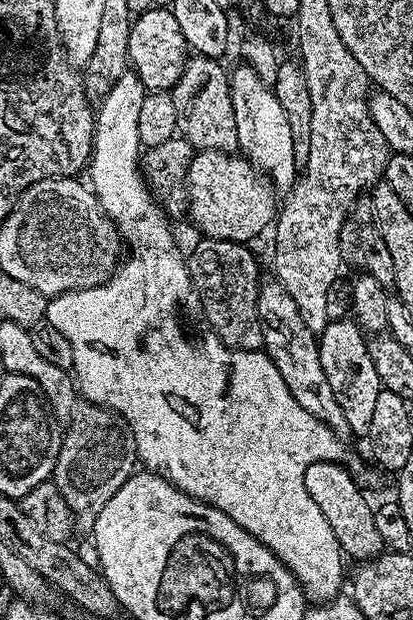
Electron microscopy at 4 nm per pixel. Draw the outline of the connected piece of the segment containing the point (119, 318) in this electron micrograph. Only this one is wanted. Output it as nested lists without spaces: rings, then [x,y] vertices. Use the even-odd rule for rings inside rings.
[[[128,71],[117,79],[117,83],[108,96],[101,102],[101,108],[95,115],[95,142],[91,148],[91,159],[89,162],[89,174],[91,173],[90,188],[93,190],[101,208],[106,211],[107,216],[116,223],[127,221],[121,225],[121,233],[131,244],[131,257],[127,262],[120,264],[114,274],[107,278],[102,285],[96,285],[94,289],[74,289],[68,293],[62,293],[60,297],[50,298],[47,302],[45,314],[46,324],[57,327],[65,339],[69,339],[69,347],[73,347],[73,376],[77,382],[78,392],[84,402],[92,405],[103,405],[111,409],[114,413],[120,413],[129,423],[133,431],[135,440],[135,452],[144,470],[156,473],[158,477],[164,477],[173,487],[185,491],[193,499],[205,503],[209,507],[217,507],[237,523],[237,527],[245,527],[253,539],[265,543],[281,563],[299,580],[299,585],[303,589],[306,600],[311,603],[326,603],[332,601],[334,597],[340,596],[342,587],[345,585],[345,573],[343,577],[343,561],[345,554],[341,546],[337,543],[337,535],[333,535],[333,527],[329,527],[329,519],[321,515],[321,507],[309,499],[309,491],[305,491],[305,471],[313,463],[318,461],[346,462],[347,449],[341,443],[341,438],[332,431],[321,419],[313,419],[297,399],[285,387],[285,379],[281,379],[281,371],[273,367],[273,363],[268,359],[267,354],[262,351],[236,351],[227,346],[211,329],[211,324],[203,316],[203,304],[199,301],[199,292],[195,290],[195,285],[191,281],[191,276],[187,270],[184,250],[179,250],[179,245],[175,242],[175,237],[171,234],[168,218],[159,207],[158,201],[151,196],[151,191],[147,187],[147,182],[143,179],[141,168],[141,146],[137,135],[137,119],[141,116],[141,103],[147,98],[148,90],[143,88],[141,79],[134,71]]]

